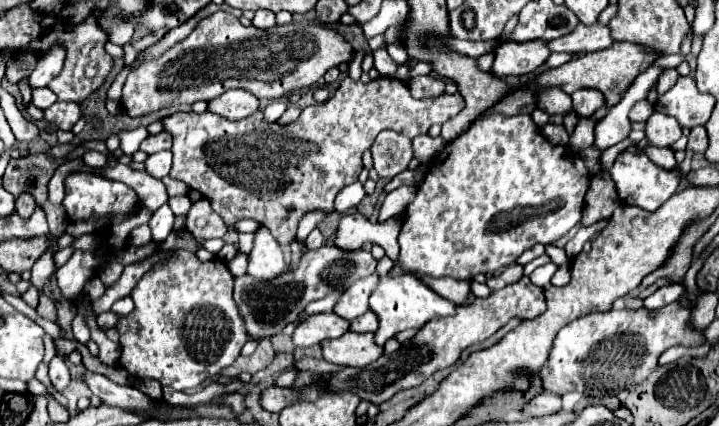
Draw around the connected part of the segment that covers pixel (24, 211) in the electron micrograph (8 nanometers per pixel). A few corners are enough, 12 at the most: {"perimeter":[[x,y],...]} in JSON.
{"perimeter":[[24,192],[16,198],[16,214],[30,218],[36,202]]}

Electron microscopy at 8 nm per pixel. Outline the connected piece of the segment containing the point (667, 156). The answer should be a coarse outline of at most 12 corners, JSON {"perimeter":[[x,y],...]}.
{"perimeter":[[646,146],[644,152],[652,162],[674,168],[674,152],[670,148]]}

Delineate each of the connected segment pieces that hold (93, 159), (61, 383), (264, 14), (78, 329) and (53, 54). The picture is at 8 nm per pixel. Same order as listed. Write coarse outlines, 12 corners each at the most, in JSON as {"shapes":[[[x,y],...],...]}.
{"shapes":[[[86,152],[82,162],[90,168],[104,168],[108,158],[100,152]],[[62,358],[50,362],[50,380],[58,392],[70,384]],[[258,10],[252,26],[272,28],[276,14],[270,10]],[[82,314],[72,320],[72,334],[82,344],[90,340],[90,328]],[[54,46],[26,78],[32,90],[48,86],[62,70],[64,50]]]}

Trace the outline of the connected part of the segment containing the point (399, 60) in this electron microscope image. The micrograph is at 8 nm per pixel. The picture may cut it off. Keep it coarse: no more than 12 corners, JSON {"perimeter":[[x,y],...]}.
{"perimeter":[[401,42],[389,44],[386,48],[397,64],[408,60],[406,48]]}

